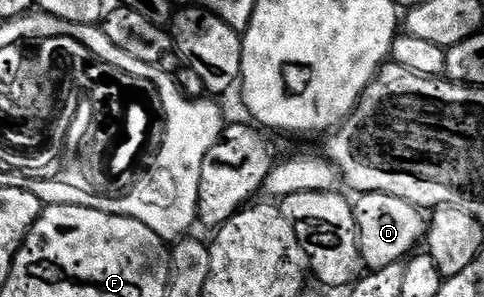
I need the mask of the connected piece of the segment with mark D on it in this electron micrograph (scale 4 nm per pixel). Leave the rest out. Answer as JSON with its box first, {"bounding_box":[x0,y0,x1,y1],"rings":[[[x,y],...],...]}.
{"bounding_box":[355,194,427,270],"rings":[[[362,194],[356,199],[355,213],[357,216],[357,239],[361,245],[361,260],[369,270],[387,268],[387,264],[395,264],[408,259],[422,245],[427,234],[427,218],[418,207],[412,206],[407,200],[399,200],[399,196],[390,194]]]}

